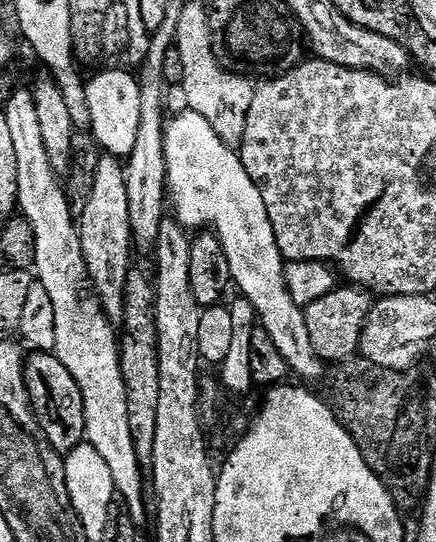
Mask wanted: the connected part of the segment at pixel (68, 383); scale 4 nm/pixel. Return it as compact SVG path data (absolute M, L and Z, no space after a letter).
M37 350L34 353L25 361L25 385L29 388L29 403L53 449L67 454L86 439L83 394L79 390L79 382L71 378L71 370L63 366L56 354L49 350Z

